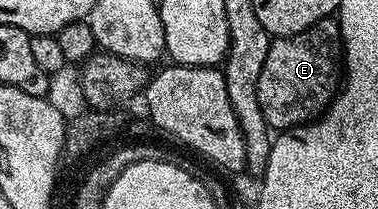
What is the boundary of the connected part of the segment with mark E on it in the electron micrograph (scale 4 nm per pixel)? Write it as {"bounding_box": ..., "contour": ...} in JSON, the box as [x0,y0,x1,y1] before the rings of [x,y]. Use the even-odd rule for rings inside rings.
{"bounding_box":[257,17,344,132],"contour":[[[334,17],[322,18],[317,24],[305,28],[305,32],[274,39],[269,48],[269,56],[265,56],[265,64],[261,67],[261,80],[257,80],[257,100],[261,104],[261,112],[265,116],[268,127],[272,131],[282,132],[293,126],[314,122],[335,101],[344,78],[343,33]]]}

